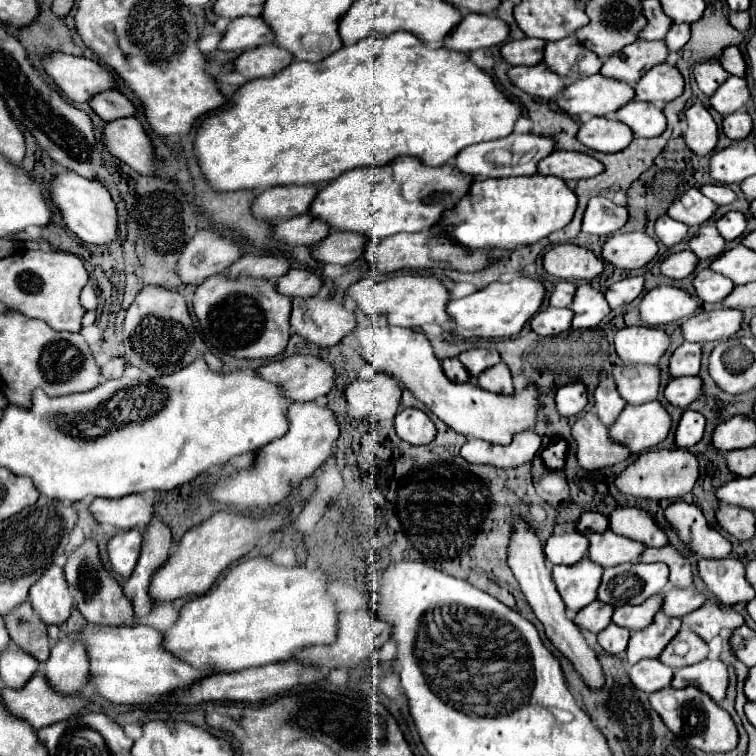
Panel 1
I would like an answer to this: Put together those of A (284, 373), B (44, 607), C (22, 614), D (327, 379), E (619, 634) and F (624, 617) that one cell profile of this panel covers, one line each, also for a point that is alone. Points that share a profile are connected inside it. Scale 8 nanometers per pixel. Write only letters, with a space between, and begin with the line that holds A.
A D
B
C
E
F

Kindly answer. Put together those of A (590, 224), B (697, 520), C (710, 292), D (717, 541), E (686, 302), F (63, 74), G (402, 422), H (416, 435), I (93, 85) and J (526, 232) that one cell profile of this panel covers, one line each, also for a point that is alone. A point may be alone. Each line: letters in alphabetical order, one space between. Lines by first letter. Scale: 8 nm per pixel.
A
B D
C
E
F I
G H
J

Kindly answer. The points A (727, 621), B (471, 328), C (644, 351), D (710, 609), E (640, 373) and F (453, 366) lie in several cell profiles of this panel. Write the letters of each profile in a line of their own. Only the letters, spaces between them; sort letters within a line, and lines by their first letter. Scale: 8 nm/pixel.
A D
B
C
E
F

